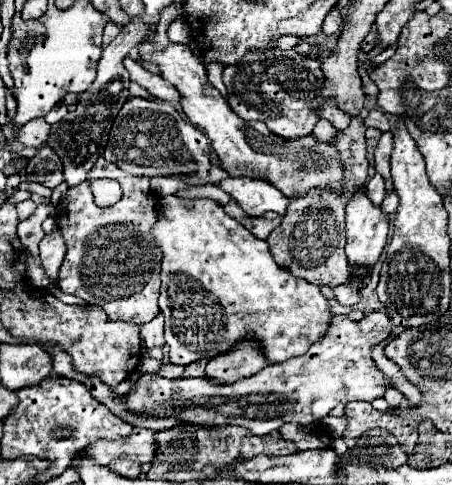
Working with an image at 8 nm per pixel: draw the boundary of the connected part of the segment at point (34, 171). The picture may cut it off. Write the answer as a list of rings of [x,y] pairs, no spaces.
[[[42,146],[36,152],[36,156],[28,160],[26,178],[30,182],[38,182],[46,188],[56,188],[64,180],[62,162],[60,162],[58,154],[50,146]]]

